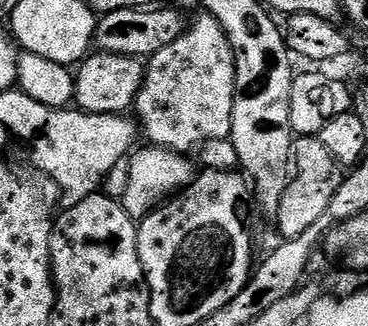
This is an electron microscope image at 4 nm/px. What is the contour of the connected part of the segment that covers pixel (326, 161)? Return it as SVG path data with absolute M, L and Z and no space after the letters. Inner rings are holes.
M299 136L294 141L294 170L290 177L288 190L284 190L284 198L280 198L280 210L276 217L279 237L291 240L308 226L320 222L320 214L328 210L328 202L332 202L332 194L336 194L340 183L340 165L328 154L328 146L317 136Z

